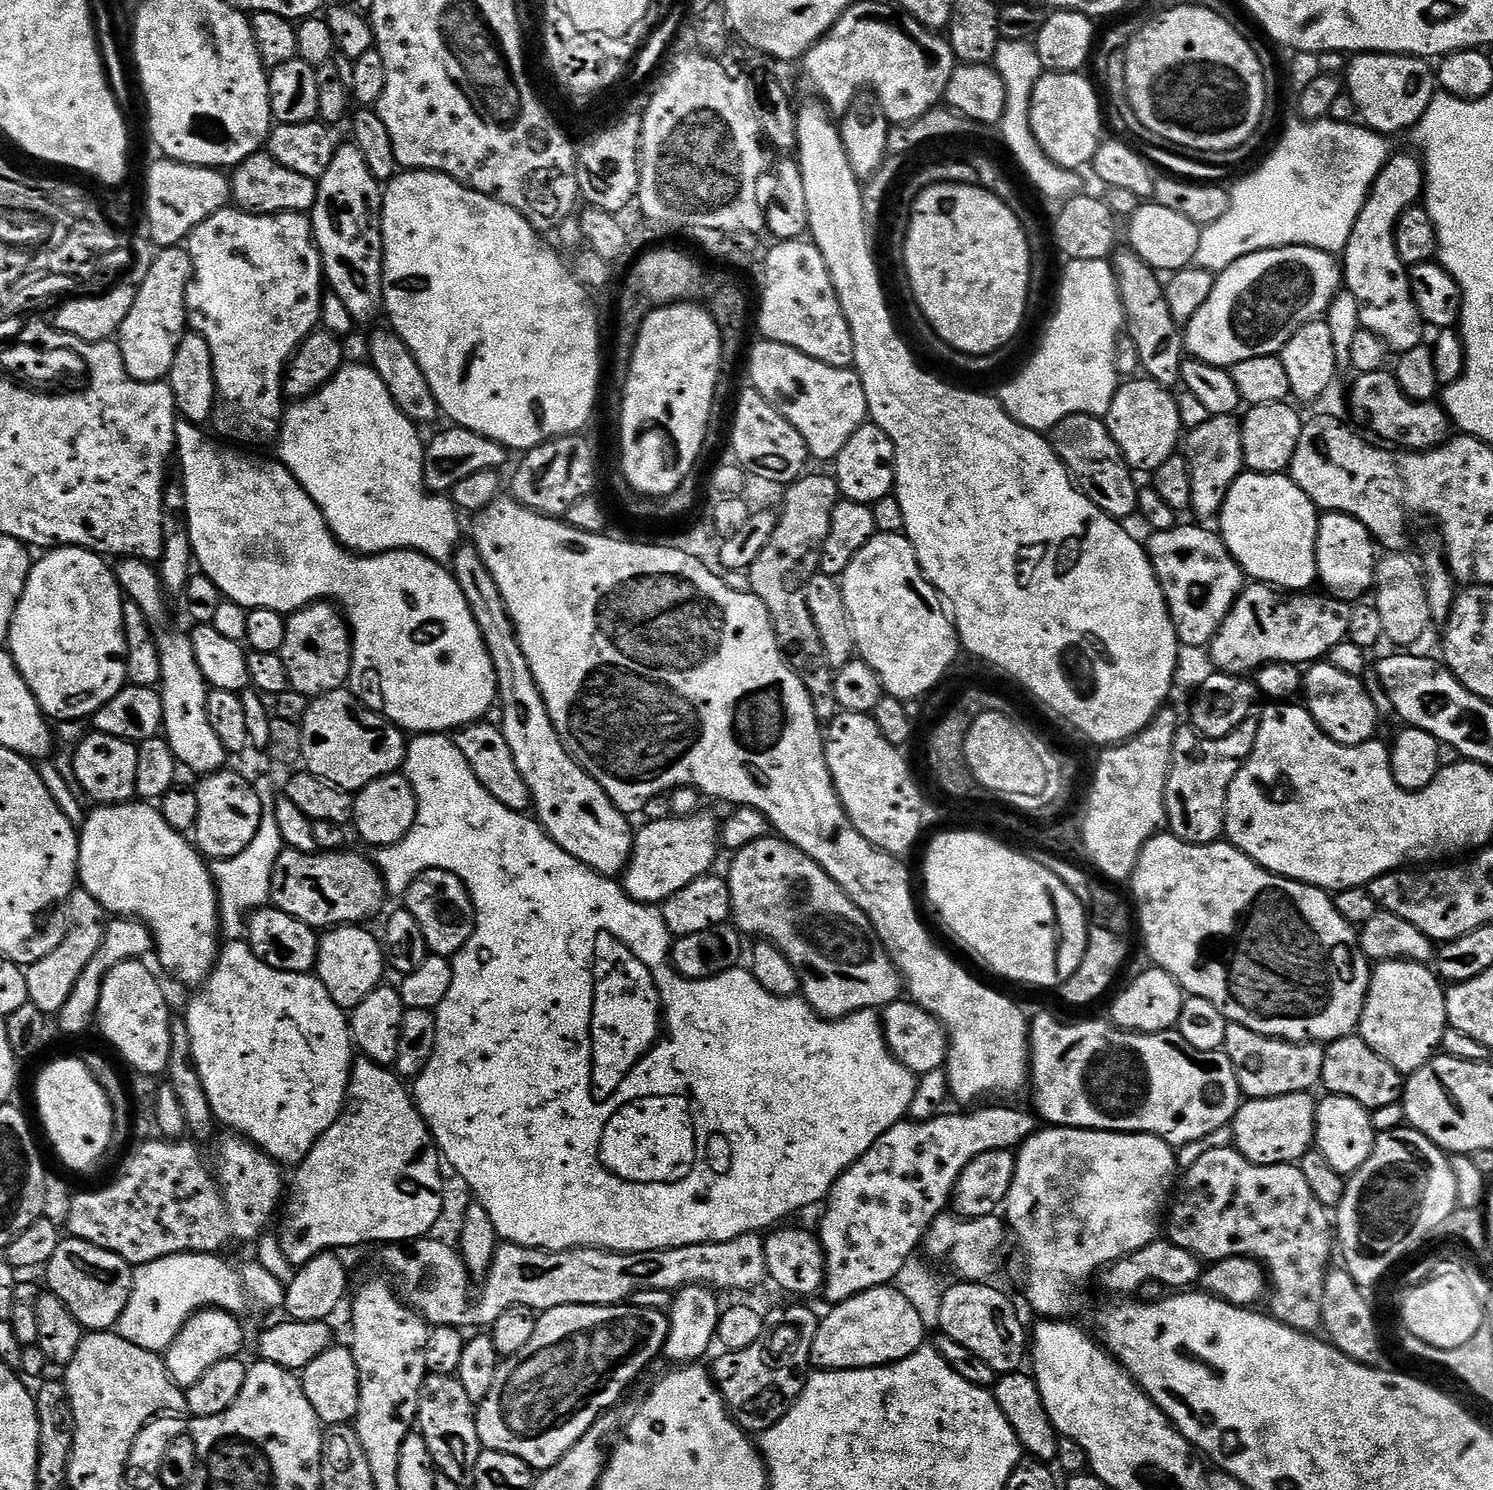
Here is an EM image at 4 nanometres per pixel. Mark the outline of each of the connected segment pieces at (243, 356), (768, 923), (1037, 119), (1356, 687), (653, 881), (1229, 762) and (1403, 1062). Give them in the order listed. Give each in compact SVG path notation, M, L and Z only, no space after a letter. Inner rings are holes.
M235 206L223 208L220 212L215 212L212 216L208 216L203 220L198 227L188 235L186 247L190 258L192 259L192 275L194 279L188 284L188 293L186 294L186 302L188 303L188 322L191 331L198 333L202 338L206 338L206 342L210 346L210 354L214 362L214 378L216 379L216 405L212 411L211 427L216 427L215 435L223 438L225 441L231 442L236 446L248 446L244 444L272 444L277 443L280 435L280 424L284 420L286 411L286 397L284 394L284 370L288 367L288 361L296 353L296 349L300 347L300 343L308 337L311 332L317 331L318 325L321 323L320 307L322 306L323 298L326 293L326 281L324 279L324 261L320 259L320 247L316 244L316 238L312 234L311 219L302 212L273 212L271 214L257 214L254 212L246 212Z
M775 834L764 836L758 842L750 842L750 846L745 848L735 849L733 856L736 857L733 858L728 872L726 871L728 889L732 899L731 919L745 937L756 936L752 938L759 938L761 941L770 943L778 950L782 950L782 954L786 954L786 958L796 967L796 972L800 976L800 986L804 999L819 1016L823 1016L826 1020L841 1020L844 1016L849 1016L851 1012L883 1010L889 1004L901 999L902 977L896 969L896 963L890 958L890 954L884 949L884 944L878 938L876 928L870 922L870 918L866 918L862 909L844 893L842 886L838 886L838 882L834 882L834 878L830 878L830 874L826 874L826 870L822 870L822 866L818 866L818 862L814 862L809 856L802 854L802 850L798 850L789 840Z
M1049 72L1039 76L1030 102L1030 126L1038 146L1058 166L1087 169L1102 142L1100 100L1096 88L1080 72Z
M1316 662L1303 673L1302 696L1308 699L1306 701L1308 713L1314 717L1318 727L1334 742L1339 744L1365 744L1377 735L1378 719L1375 714L1374 703L1371 702L1370 695L1367 694L1361 677L1345 674L1345 672L1337 670L1330 663Z
M701 810L694 816L673 815L666 821L650 821L645 829L635 833L632 842L632 857L622 876L625 892L643 904L663 905L682 886L699 876L709 875L713 871L716 851L721 851L721 825L707 810Z
M1249 718L1241 722L1232 733L1215 740L1202 735L1191 726L1177 727L1164 795L1168 815L1166 824L1171 835L1188 844L1214 844L1225 835L1224 811L1230 782L1234 782L1238 770L1254 750L1259 729L1259 719Z
M1385 960L1372 968L1372 981L1368 984L1368 997L1362 1010L1359 1036L1374 1050L1382 1054L1394 1070L1402 1074L1418 1071L1441 1051L1444 1032L1448 1026L1445 985L1429 965L1409 960Z

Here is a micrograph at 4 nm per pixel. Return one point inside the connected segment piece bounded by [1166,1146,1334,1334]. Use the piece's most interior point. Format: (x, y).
(1227, 1206)

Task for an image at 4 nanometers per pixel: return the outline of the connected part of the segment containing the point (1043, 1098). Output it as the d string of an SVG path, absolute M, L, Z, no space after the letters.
M1052 1016L1031 1017L1030 1093L1036 1103L1035 1115L1045 1125L1088 1128L1092 1132L1141 1132L1173 1146L1204 1139L1212 1131L1231 1125L1240 1109L1242 1093L1234 1066L1224 1051L1194 1050L1178 1030L1128 1032L1104 1020L1063 1024Z

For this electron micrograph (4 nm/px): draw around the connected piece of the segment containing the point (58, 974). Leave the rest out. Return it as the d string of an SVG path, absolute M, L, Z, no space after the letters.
M82 887L73 888L66 901L66 909L72 915L72 925L68 933L61 938L60 944L56 944L47 953L40 955L38 962L27 965L26 990L28 991L28 1003L33 1004L45 1014L58 1014L62 1006L66 1006L66 998L70 998L70 990L74 990L74 984L86 970L90 958L98 951L98 945L106 934L106 926L110 919L110 913L100 905L98 898L90 894Z

